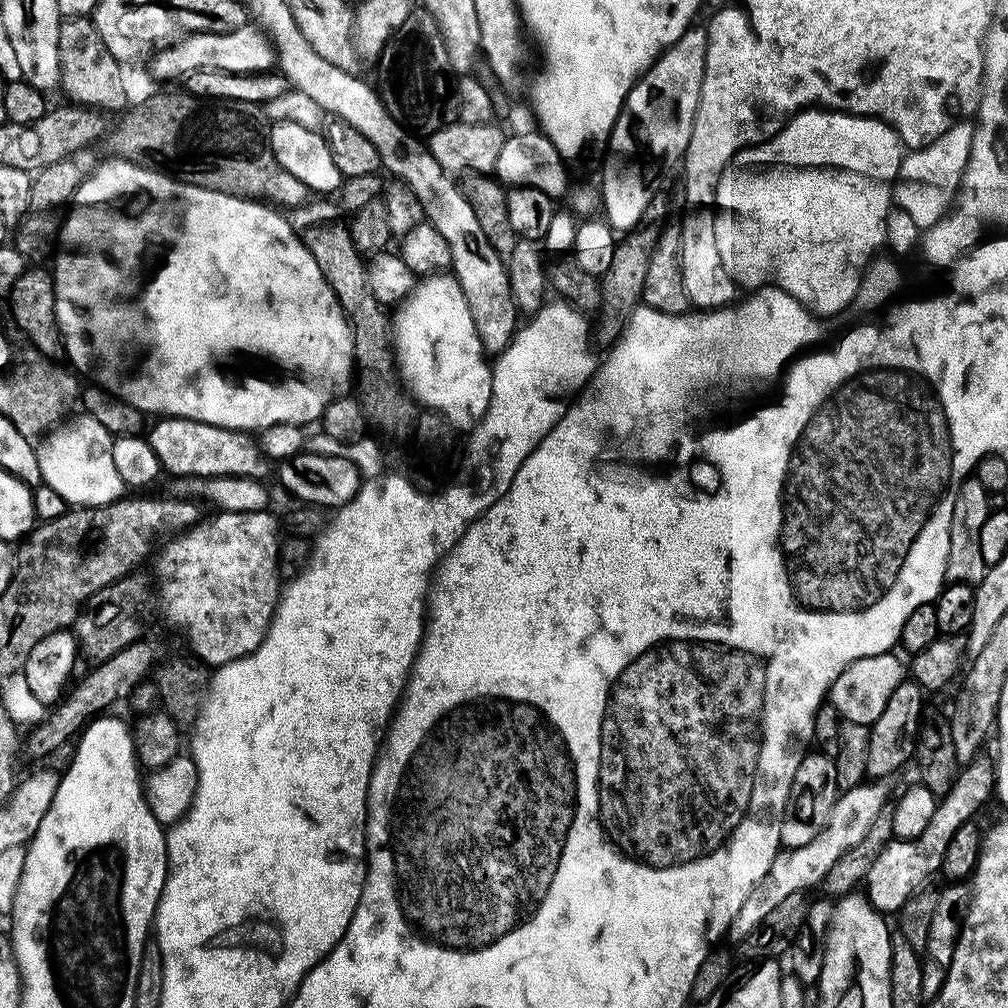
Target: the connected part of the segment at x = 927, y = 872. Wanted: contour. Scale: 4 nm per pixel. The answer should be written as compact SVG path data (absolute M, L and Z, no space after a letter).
M981 754L975 760L963 765L956 773L954 786L950 786L948 795L937 803L936 809L922 834L910 840L893 838L887 846L874 858L874 866L866 874L863 887L870 893L873 908L881 913L899 913L900 908L911 896L921 891L923 880L928 880L932 875L940 872L940 863L946 854L946 846L958 830L958 826L969 823L972 815L987 802L993 799L996 787L996 770L991 759Z

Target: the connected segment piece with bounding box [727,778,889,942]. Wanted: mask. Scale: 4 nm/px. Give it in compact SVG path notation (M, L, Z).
M872 778L853 788L843 789L836 797L828 825L818 835L810 838L806 846L784 848L777 852L762 882L758 882L758 886L754 886L754 890L746 894L746 902L742 902L738 914L734 914L732 923L728 925L727 935L733 936L733 941L736 942L744 940L760 927L762 918L766 918L770 910L775 910L782 901L790 898L790 894L804 892L815 884L816 887L823 885L826 874L830 874L830 866L834 866L838 858L842 858L842 854L850 850L850 846L858 846L858 842L862 842L866 834L870 834L874 822L881 819L883 812L880 811L888 800L888 783L884 778Z

